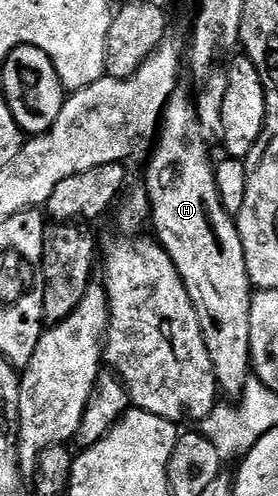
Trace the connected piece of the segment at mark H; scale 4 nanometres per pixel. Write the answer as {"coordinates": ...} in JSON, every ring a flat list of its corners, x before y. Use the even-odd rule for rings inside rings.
{"coordinates":[[184,88,175,89,166,102,158,133,149,151,150,163,146,166,144,189,150,201,149,221,154,222,153,237,168,252,172,264,176,264,176,272,180,272,184,280,184,288,188,288,192,308,196,308,196,316,200,320,204,348,208,348,208,357,212,359,212,368,216,372,218,389,225,397,226,394,230,397,227,399,234,400,241,395,244,384,252,376,252,287,244,260,244,244,240,244,238,223,235,215,228,213,224,204,220,204,220,192,216,188,214,175,215,163,210,162,210,150,206,142,208,138,202,132,195,99,192,94,190,98]]}

